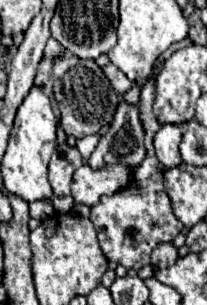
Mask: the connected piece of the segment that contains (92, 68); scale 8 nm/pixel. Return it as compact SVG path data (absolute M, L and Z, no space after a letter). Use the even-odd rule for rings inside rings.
M76 56L58 58L52 66L52 80L54 98L60 110L60 124L68 136L84 138L88 134L96 134L102 126L112 122L114 112L120 104L120 96L114 92L106 74L94 60L80 60Z

